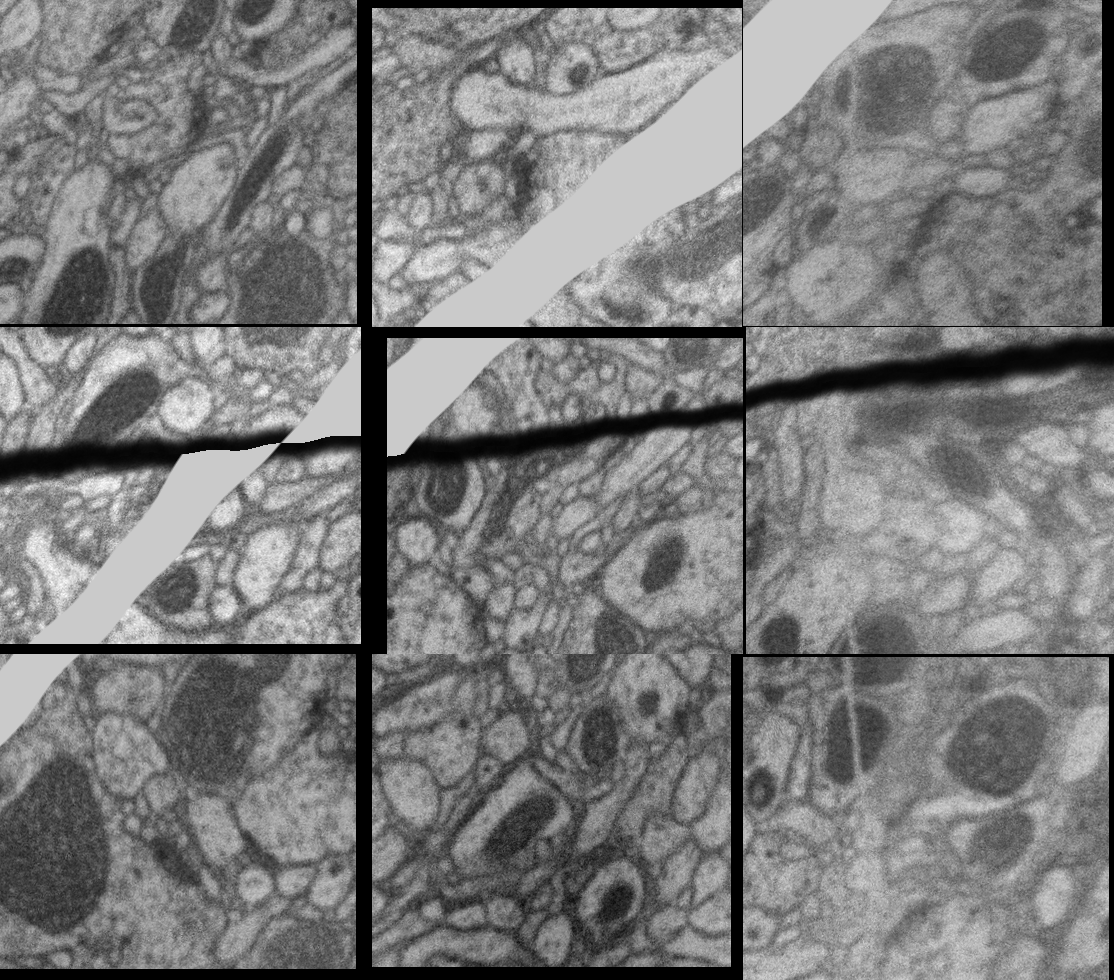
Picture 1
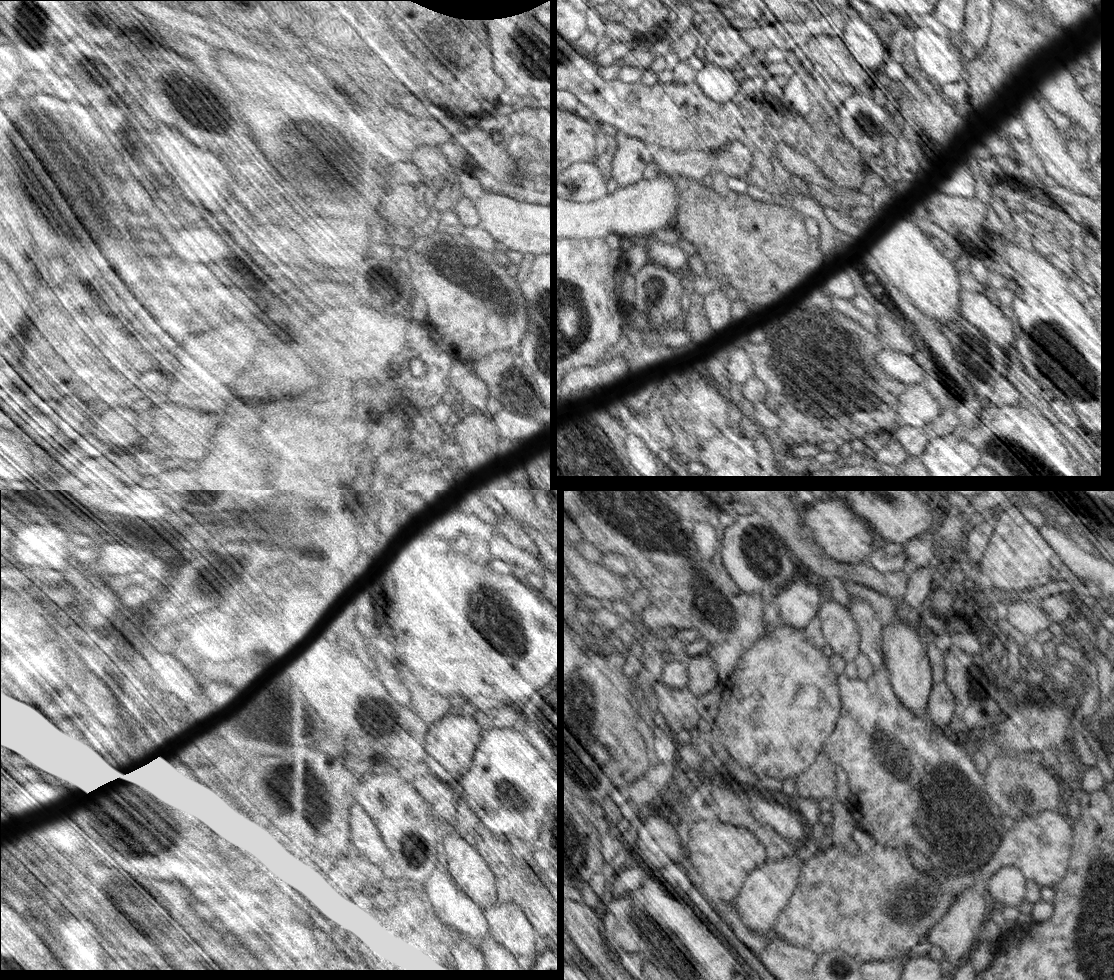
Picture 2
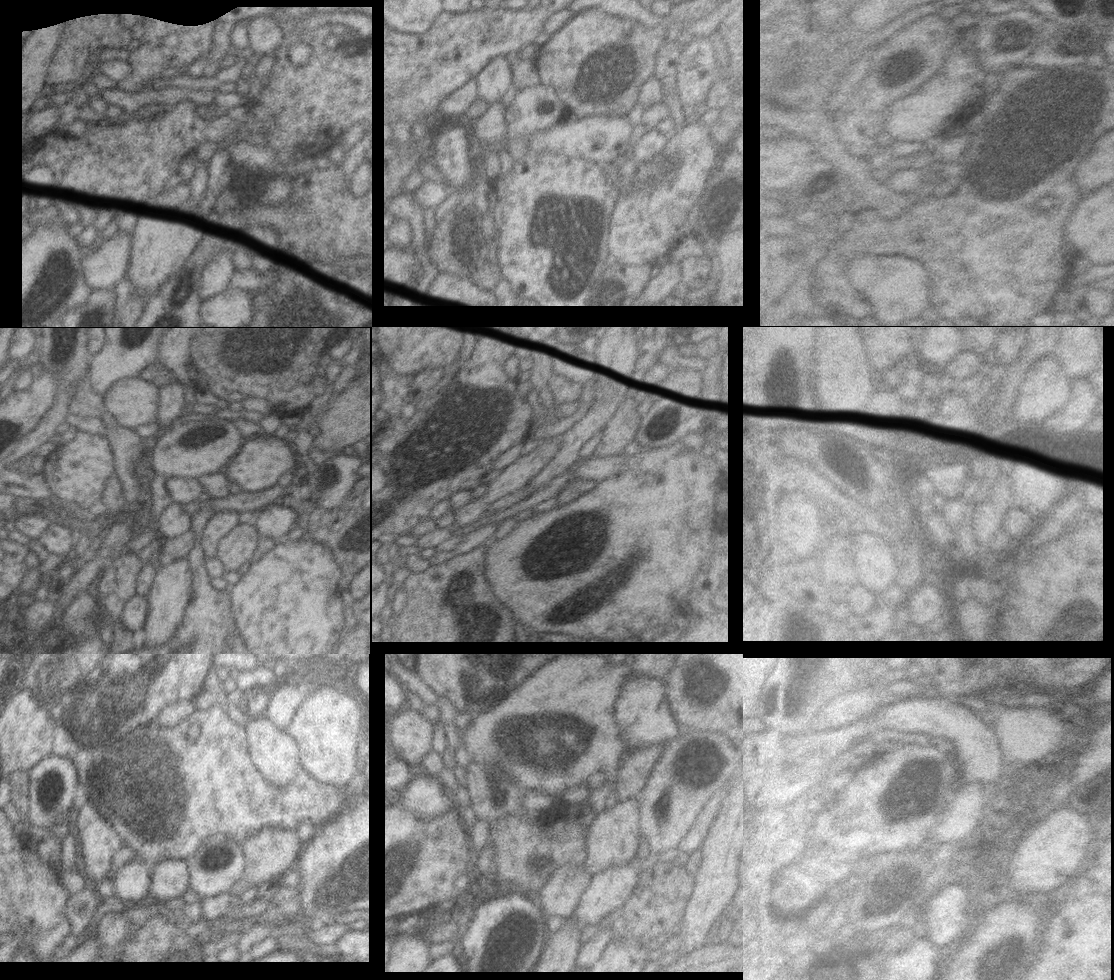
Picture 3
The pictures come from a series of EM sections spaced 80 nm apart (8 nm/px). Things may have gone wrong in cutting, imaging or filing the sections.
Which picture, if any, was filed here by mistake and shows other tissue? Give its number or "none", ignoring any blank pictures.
none

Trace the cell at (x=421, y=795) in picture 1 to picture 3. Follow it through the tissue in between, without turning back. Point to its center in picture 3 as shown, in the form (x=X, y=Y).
(x=276, y=757)

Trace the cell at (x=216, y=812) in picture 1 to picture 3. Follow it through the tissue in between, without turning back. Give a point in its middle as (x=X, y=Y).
(x=97, y=846)

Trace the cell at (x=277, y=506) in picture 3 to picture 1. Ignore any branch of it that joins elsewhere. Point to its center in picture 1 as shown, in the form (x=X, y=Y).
(x=415, y=542)

